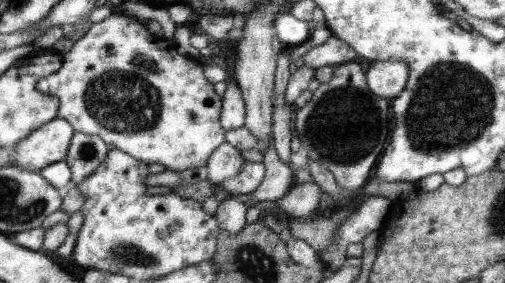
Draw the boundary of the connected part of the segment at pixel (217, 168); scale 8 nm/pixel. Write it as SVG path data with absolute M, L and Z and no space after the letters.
M225 141L208 158L207 179L220 185L223 181L241 173L245 163L246 159L241 155L241 151Z

